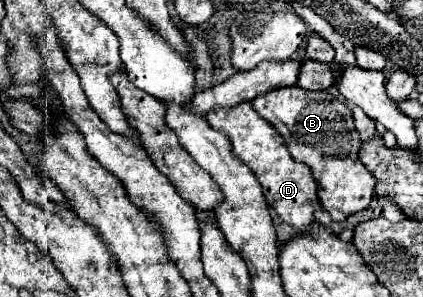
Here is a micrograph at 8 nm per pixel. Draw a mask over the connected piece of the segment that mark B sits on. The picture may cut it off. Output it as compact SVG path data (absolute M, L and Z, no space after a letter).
M292 85L258 95L252 105L284 137L294 161L310 167L312 177L318 183L318 201L334 221L342 223L352 213L370 205L376 179L358 159L362 141L354 127L352 105L338 91L308 91Z

